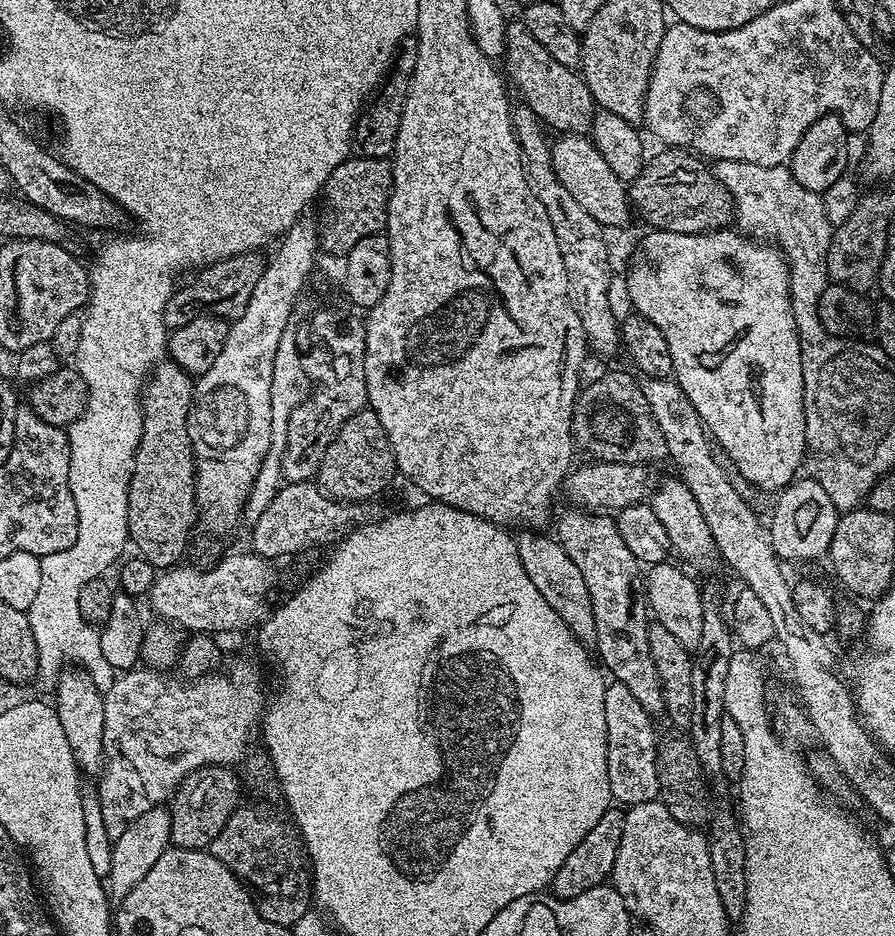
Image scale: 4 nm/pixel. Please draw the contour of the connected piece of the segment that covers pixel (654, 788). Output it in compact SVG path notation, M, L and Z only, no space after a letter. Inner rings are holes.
M615 682L604 689L606 702L606 746L608 747L608 777L612 799L617 805L631 806L650 802L660 795L656 750L658 735L652 725L653 713L642 708L642 702L630 694L626 686Z

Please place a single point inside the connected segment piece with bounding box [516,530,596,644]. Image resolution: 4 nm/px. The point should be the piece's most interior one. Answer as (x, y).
(547, 564)

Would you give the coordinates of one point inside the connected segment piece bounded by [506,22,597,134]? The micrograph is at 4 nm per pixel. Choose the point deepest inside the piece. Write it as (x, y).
(558, 96)

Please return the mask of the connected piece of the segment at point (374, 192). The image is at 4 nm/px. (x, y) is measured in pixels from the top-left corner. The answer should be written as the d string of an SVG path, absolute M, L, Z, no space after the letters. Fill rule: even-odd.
M362 156L344 160L342 166L338 166L334 174L330 174L328 183L322 189L324 209L318 215L319 247L332 256L344 258L350 250L354 250L357 242L362 242L362 238L383 233L388 223L388 193L391 190L392 165L387 159L371 160L369 156Z

